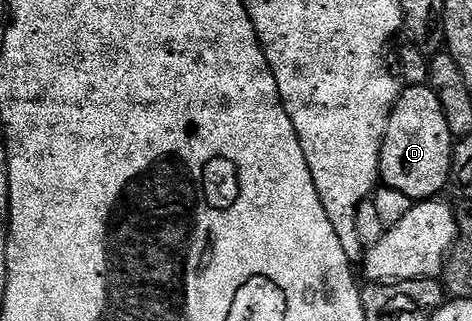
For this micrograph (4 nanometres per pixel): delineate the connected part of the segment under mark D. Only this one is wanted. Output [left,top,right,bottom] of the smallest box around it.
[380,84,454,203]

